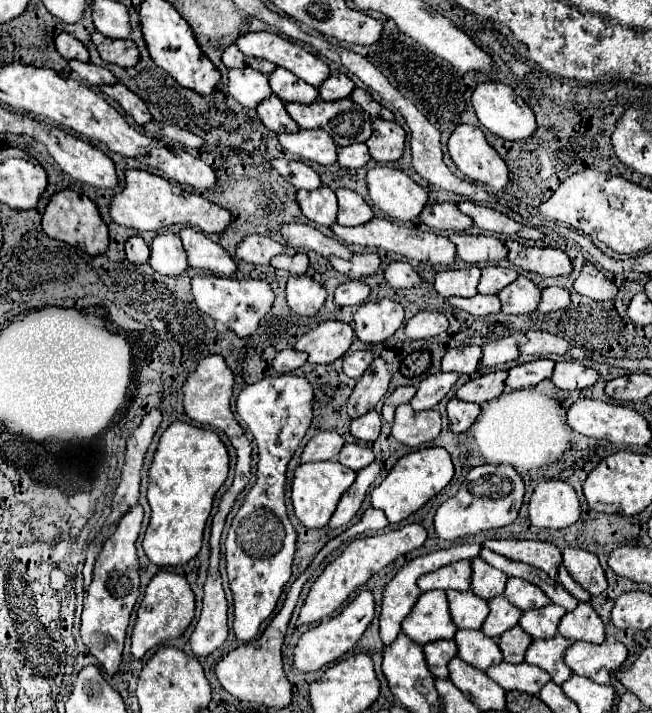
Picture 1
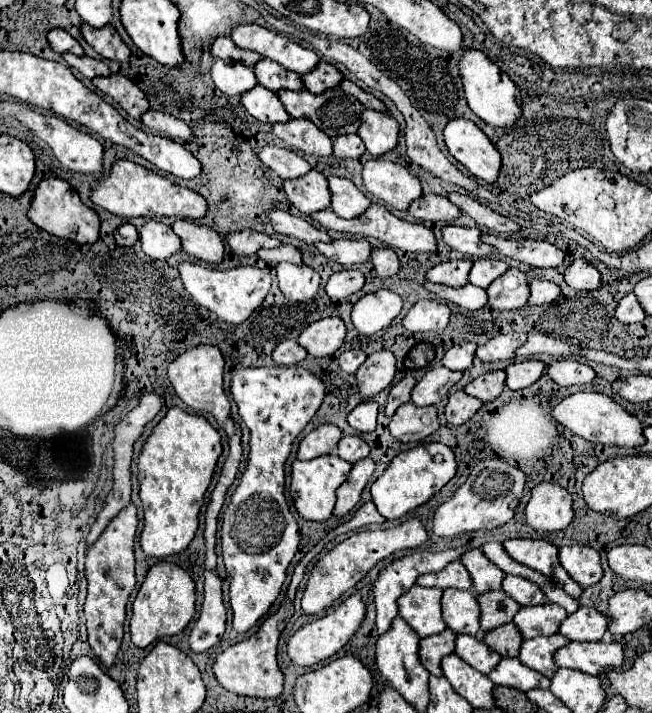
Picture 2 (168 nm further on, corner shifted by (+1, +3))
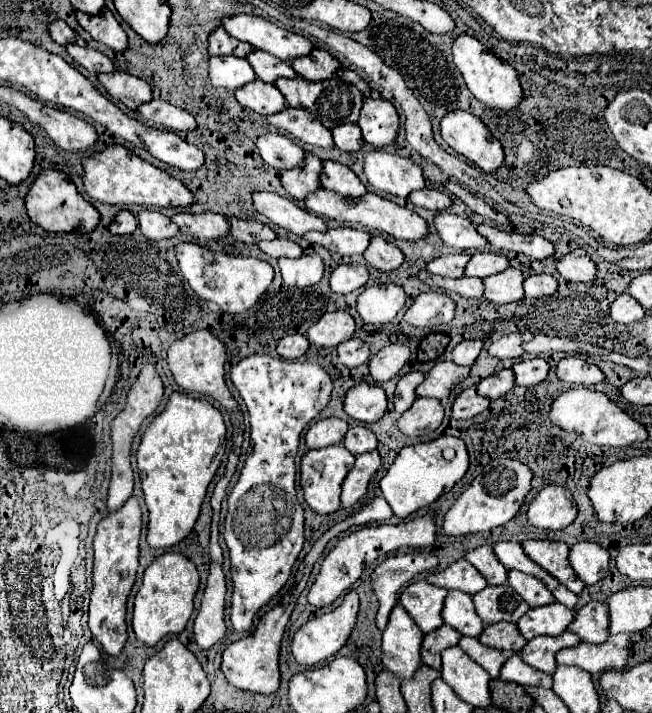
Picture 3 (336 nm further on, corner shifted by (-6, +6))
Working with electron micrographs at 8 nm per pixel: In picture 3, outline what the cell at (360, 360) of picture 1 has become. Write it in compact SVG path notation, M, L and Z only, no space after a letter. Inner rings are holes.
M350 338L346 342L342 342L338 348L338 356L340 356L340 362L348 368L356 368L364 362L368 362L370 358L370 350L368 350L368 344L358 340L358 338Z

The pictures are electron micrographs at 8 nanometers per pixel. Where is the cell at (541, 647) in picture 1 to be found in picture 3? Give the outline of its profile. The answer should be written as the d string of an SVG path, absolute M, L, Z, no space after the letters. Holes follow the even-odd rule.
M566 630L562 632L560 636L536 636L532 638L520 652L522 660L526 664L530 664L532 668L536 670L542 670L546 674L554 674L556 670L556 652L562 650L562 648L570 648L570 646L576 646L580 642L580 638Z

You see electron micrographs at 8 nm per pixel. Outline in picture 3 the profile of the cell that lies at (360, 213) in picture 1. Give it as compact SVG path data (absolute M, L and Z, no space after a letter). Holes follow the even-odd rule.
M324 162L320 184L322 188L332 190L344 198L360 198L366 194L366 186L358 180L358 176L340 162Z

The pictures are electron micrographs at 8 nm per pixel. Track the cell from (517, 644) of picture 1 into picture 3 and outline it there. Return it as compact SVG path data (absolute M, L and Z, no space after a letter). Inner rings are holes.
M498 622L498 624L486 626L484 632L478 636L478 640L490 648L512 650L512 652L520 652L526 644L526 638L512 622Z

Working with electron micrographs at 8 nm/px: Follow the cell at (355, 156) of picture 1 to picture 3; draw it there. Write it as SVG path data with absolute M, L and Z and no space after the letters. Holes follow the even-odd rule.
M358 124L336 126L332 130L332 136L334 136L334 144L344 152L356 152L364 146L364 138L362 138L362 132L360 132Z

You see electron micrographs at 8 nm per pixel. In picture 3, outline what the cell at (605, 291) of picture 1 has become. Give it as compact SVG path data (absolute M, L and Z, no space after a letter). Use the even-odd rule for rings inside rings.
M578 248L566 254L558 264L556 270L570 282L594 282L596 280L596 264L592 262L590 254L584 248Z

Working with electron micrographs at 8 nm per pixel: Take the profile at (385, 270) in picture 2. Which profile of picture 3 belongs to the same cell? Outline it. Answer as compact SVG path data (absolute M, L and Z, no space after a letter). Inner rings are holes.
M374 236L368 250L364 252L364 258L370 266L390 272L396 270L402 262L404 262L404 254L388 240L384 240L382 236Z

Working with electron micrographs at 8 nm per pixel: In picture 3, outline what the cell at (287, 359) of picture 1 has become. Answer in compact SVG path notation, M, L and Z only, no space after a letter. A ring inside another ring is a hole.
M292 334L292 336L284 336L280 342L278 342L278 354L286 360L296 360L300 356L306 354L308 350L308 340L302 336L302 334Z

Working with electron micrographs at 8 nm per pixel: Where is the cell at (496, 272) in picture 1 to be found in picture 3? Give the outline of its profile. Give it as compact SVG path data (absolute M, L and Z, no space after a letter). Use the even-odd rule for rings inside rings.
M476 252L472 254L472 260L466 266L466 276L476 278L488 278L492 274L500 274L510 266L508 258L504 254L492 254L492 252Z

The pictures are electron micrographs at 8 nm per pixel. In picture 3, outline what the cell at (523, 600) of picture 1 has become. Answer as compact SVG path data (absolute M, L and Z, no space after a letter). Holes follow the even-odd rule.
M510 570L508 572L508 584L520 592L520 596L534 608L534 606L546 606L546 604L552 604L556 602L556 598L552 596L552 592L544 586L542 580L534 578L534 576L528 576L524 572L518 572L518 570Z

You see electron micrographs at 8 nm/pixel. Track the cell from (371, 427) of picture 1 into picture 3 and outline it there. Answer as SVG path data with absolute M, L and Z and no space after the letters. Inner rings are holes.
M358 384L348 392L344 400L344 410L350 418L362 424L370 424L370 422L378 422L384 416L386 404L388 402L382 386Z

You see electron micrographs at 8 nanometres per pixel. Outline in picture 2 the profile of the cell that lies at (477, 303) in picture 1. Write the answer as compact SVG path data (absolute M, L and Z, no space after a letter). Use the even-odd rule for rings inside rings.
M425 283L425 289L435 293L443 301L451 301L463 309L481 309L487 303L487 293L481 287L473 285L463 285L463 287L447 287L447 285L437 285L437 283Z

